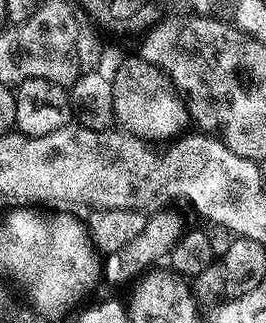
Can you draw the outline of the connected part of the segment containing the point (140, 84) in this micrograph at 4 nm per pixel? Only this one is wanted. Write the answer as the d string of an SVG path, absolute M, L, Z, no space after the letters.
M133 57L124 60L112 71L112 78L114 117L121 130L129 131L137 139L145 141L170 141L187 130L186 122L190 123L192 119L187 111L187 102L174 86L173 80L158 65Z

